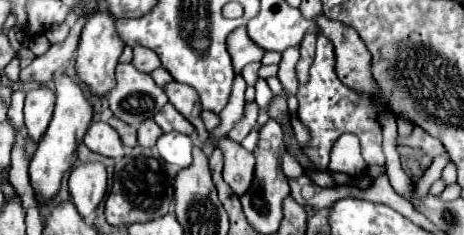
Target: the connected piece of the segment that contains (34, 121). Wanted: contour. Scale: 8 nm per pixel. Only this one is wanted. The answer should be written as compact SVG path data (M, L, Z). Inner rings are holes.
M34 89L26 93L24 105L24 123L28 137L38 143L40 137L46 133L46 127L52 119L54 111L54 91L52 89Z

